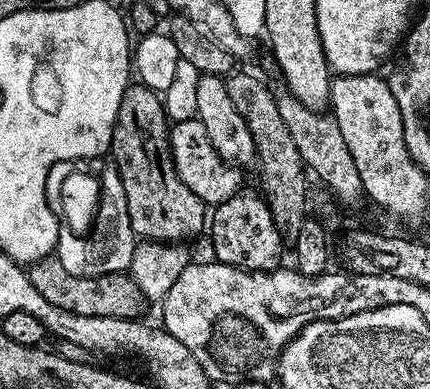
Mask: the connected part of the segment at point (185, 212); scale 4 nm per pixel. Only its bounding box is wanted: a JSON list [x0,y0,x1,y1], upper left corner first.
[109,83,208,243]

